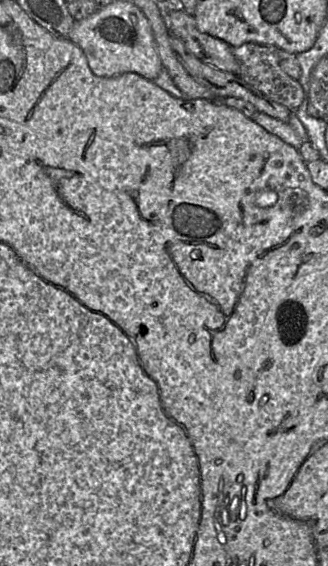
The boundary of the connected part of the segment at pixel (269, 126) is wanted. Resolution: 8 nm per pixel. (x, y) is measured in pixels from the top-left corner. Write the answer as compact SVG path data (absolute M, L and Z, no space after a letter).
M260 112L254 113L250 118L269 133L278 136L293 147L299 148L304 141L308 141L305 127L293 112L287 122Z

